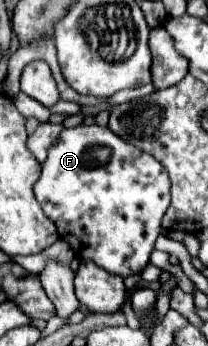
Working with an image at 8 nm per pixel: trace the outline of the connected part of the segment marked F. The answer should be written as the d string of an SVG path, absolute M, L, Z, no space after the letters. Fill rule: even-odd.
M80 125L64 129L50 147L42 163L42 175L34 185L34 195L46 217L54 221L58 235L80 261L94 261L108 273L126 279L130 275L140 275L150 263L154 243L162 229L162 217L170 207L170 179L160 161L122 141L122 137L114 135L108 127Z

